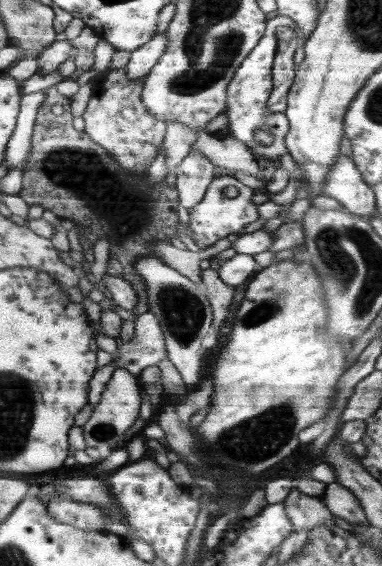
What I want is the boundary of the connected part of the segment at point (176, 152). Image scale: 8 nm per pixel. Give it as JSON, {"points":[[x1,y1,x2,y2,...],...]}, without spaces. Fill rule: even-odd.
{"points":[[167,122,166,134,162,146,165,153,165,165,168,171,176,168,190,152,191,145,197,141,195,130,181,122]]}

